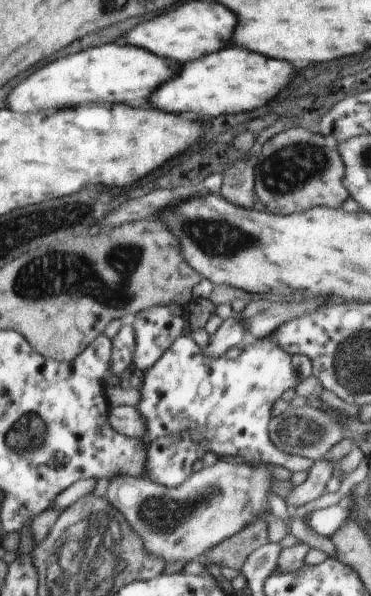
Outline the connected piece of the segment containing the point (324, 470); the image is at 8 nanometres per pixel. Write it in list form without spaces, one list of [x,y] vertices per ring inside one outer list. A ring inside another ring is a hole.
[[[326,459],[315,461],[313,467],[308,470],[308,476],[305,477],[302,485],[295,486],[293,491],[284,498],[289,512],[296,510],[301,505],[307,505],[325,494],[327,482],[332,475],[333,462]]]

